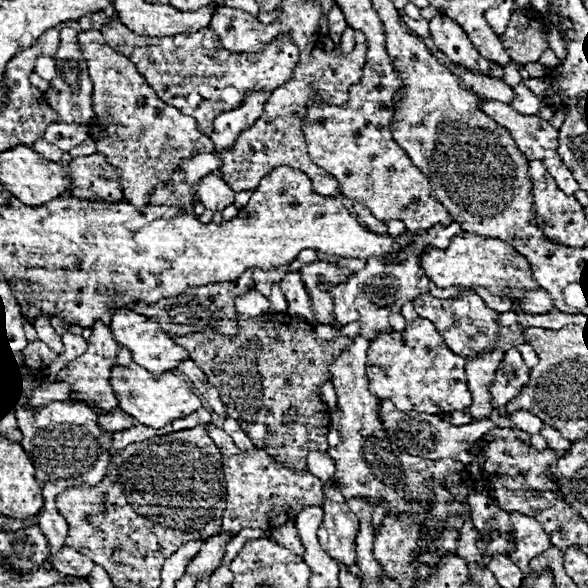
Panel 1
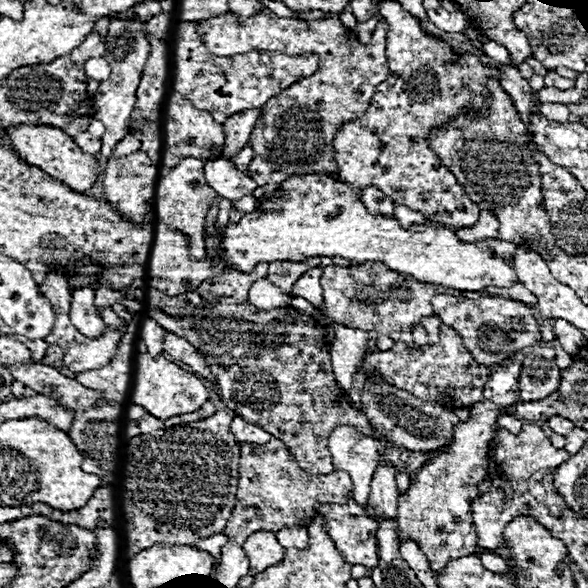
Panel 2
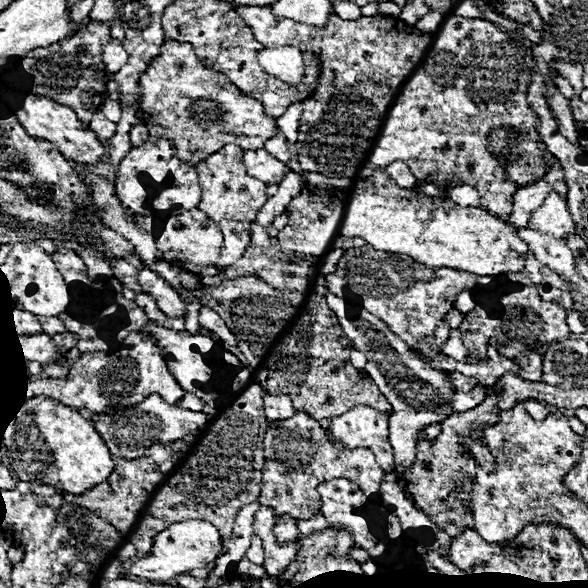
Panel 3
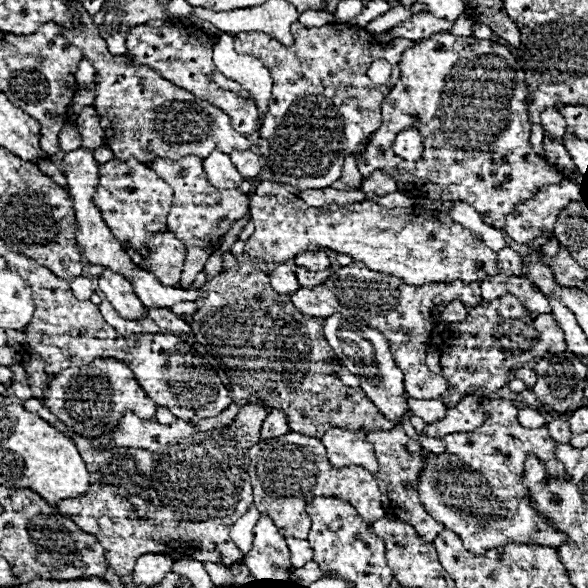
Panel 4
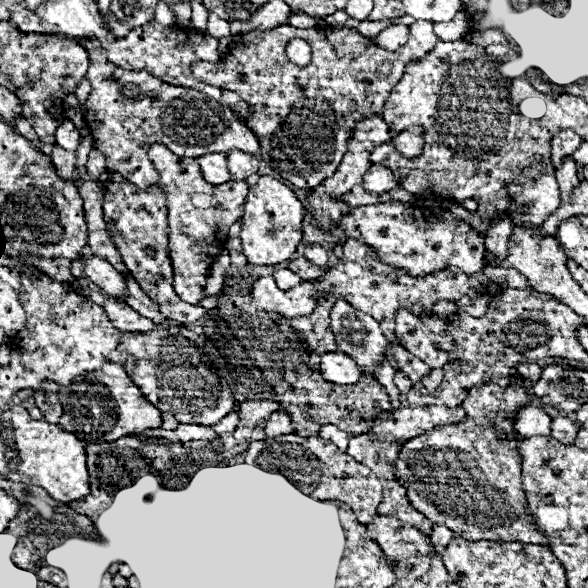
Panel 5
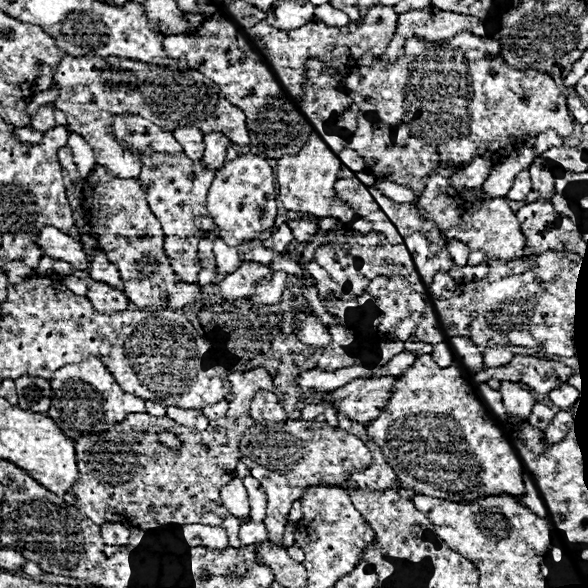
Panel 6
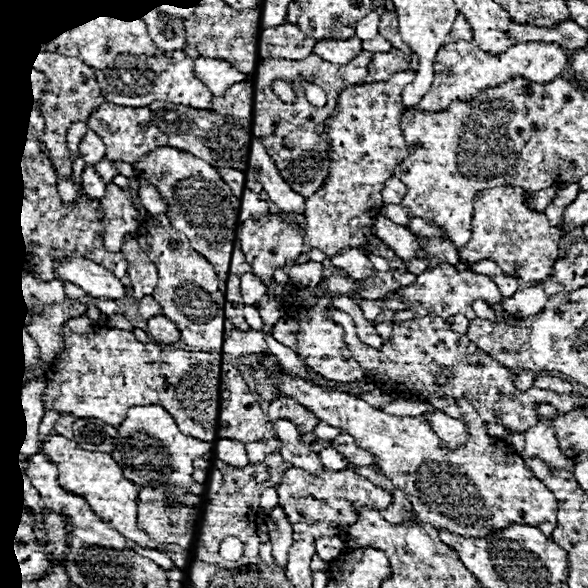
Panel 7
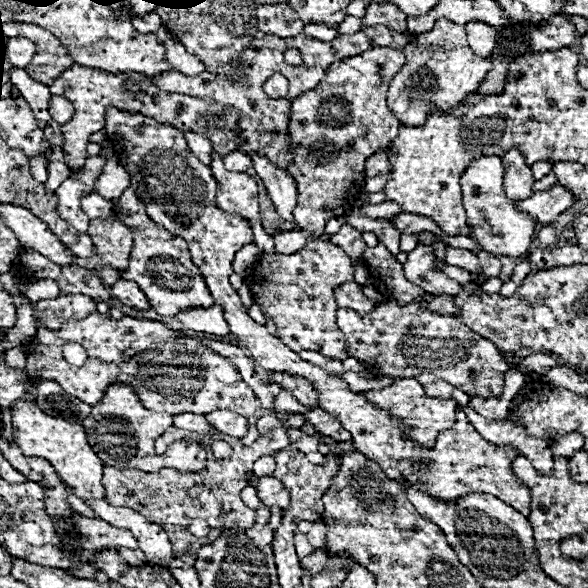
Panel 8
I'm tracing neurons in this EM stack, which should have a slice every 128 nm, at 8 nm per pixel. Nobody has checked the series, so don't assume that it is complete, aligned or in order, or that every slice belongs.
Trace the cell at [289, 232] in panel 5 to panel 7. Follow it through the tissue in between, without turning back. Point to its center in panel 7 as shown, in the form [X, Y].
[272, 243]

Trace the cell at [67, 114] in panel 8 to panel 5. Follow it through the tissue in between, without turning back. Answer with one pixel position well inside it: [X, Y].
[67, 136]

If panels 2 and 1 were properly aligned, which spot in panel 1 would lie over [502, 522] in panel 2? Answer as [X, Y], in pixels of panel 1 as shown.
[482, 521]

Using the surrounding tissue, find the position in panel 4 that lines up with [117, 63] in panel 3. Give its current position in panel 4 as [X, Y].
[85, 78]

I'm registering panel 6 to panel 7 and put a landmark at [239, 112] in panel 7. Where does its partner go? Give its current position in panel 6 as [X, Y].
[190, 64]

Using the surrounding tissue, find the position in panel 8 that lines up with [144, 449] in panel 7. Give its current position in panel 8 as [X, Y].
[107, 420]

